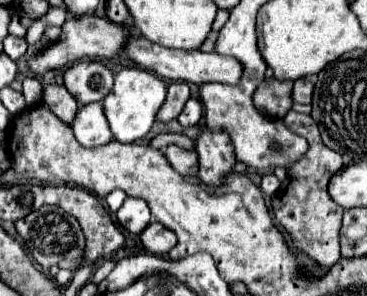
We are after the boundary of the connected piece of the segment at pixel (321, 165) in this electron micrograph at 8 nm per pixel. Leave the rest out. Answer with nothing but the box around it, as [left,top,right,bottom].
[272,111,344,267]

